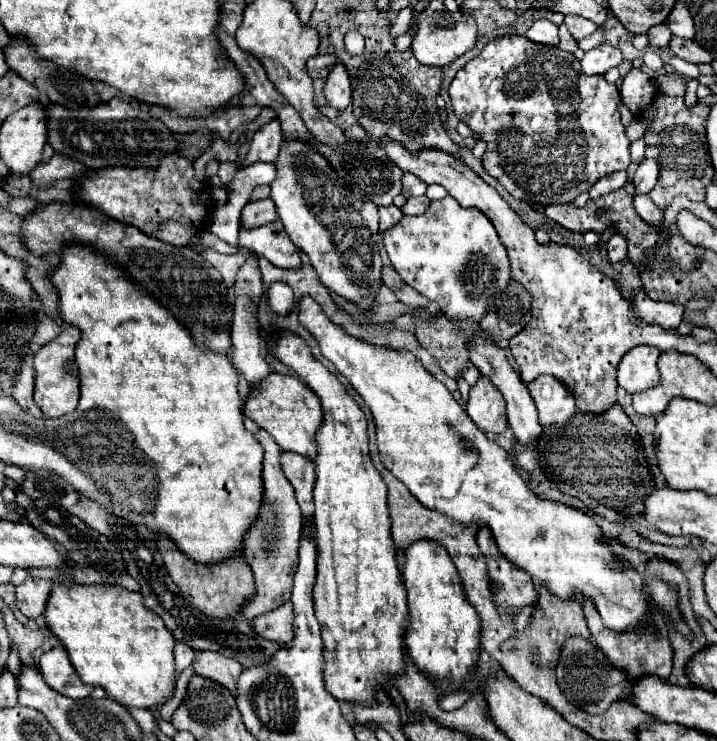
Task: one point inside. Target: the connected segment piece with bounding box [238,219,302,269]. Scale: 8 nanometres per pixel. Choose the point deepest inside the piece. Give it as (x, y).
(270, 241)

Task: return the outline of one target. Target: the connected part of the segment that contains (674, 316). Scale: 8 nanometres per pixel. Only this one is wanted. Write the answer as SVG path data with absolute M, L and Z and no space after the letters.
M634 289L630 291L630 299L628 299L634 307L634 313L650 323L650 325L660 325L666 329L676 329L682 321L682 313L684 309L680 305L674 303L662 303L662 301L652 301L644 289Z

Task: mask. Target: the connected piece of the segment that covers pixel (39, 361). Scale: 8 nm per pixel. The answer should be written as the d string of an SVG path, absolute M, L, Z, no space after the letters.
M66 325L62 333L40 347L34 355L34 369L36 369L36 387L34 387L34 401L42 409L44 417L62 417L72 413L78 405L78 385L76 385L76 365L74 365L74 349L80 341L80 329L74 325Z

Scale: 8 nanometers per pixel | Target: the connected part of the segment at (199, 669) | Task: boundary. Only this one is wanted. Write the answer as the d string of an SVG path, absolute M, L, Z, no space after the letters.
M204 651L204 653L196 653L194 669L196 669L196 675L222 683L222 687L226 687L232 695L238 695L236 681L238 681L238 675L244 671L238 661L218 653Z

